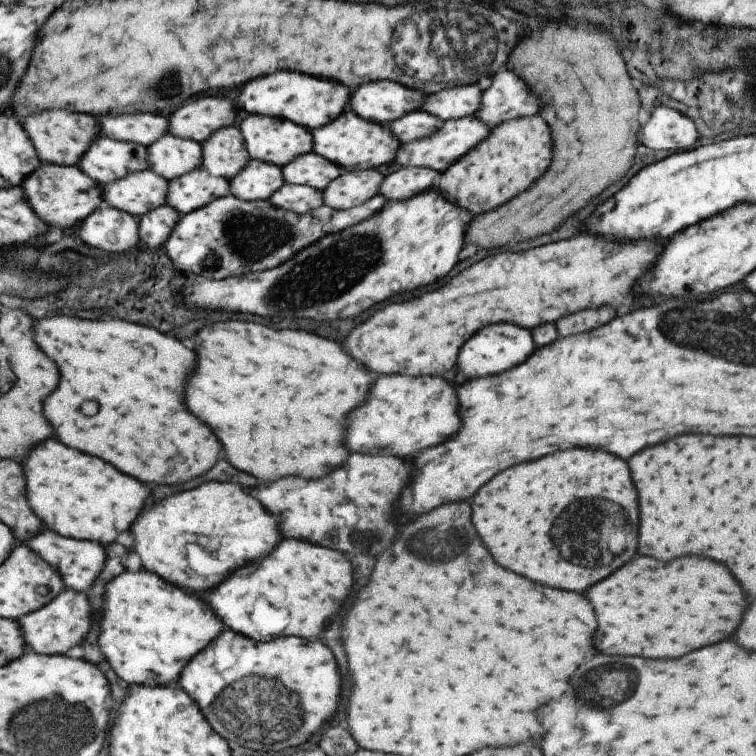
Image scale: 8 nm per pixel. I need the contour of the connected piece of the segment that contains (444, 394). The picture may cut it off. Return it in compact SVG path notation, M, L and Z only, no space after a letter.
M380 376L376 380L376 386L370 390L368 400L350 414L346 428L346 444L350 452L362 452L362 454L384 454L384 456L398 456L408 458L416 454L418 450L444 444L450 436L454 436L462 420L458 416L458 398L454 386L440 378L440 376Z

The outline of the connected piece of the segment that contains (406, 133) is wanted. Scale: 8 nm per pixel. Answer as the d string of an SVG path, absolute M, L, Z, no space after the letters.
M412 110L406 116L390 122L388 128L392 136L395 136L401 143L409 143L418 138L432 136L438 128L442 128L442 124L444 124L443 120L430 116L428 112Z

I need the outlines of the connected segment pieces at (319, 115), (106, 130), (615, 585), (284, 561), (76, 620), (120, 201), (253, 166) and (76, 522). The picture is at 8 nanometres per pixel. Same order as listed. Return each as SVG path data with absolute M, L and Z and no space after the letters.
M276 72L272 76L262 76L262 78L256 78L256 80L248 82L242 88L238 100L240 100L238 111L244 110L251 115L264 115L289 120L310 130L328 124L336 116L340 116L342 112L346 111L349 107L348 102L350 102L350 90L346 86L338 84L338 82L332 82L332 80L322 82L320 78L306 76L306 74L300 74L300 72Z
M118 114L97 119L101 135L112 140L132 142L146 147L168 133L168 118L158 114L132 114L132 116Z
M638 556L588 590L598 618L594 644L602 654L680 658L702 646L734 636L748 598L732 572L700 556L672 562Z
M290 538L282 540L270 556L226 578L210 592L206 602L230 630L258 642L268 642L278 636L318 638L324 632L326 620L334 616L350 596L354 584L354 568L342 552Z
M65 589L54 600L34 612L20 616L16 622L22 630L26 650L34 650L40 655L64 655L70 648L80 646L86 641L90 632L91 613L92 608L84 592Z
M150 169L130 172L128 176L102 186L104 201L135 218L165 204L167 193L168 181Z
M250 159L234 178L229 179L229 183L230 195L235 198L244 201L268 201L285 182L281 167Z
M58 440L38 444L24 462L26 500L48 530L78 540L112 544L120 532L130 530L132 522L144 510L150 488L118 472L100 458L64 446Z

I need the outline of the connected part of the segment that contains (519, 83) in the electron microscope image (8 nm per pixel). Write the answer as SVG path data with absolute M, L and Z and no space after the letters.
M499 70L492 85L482 92L482 102L474 118L490 128L524 116L535 116L542 108L542 100L526 88L526 82L512 70Z

